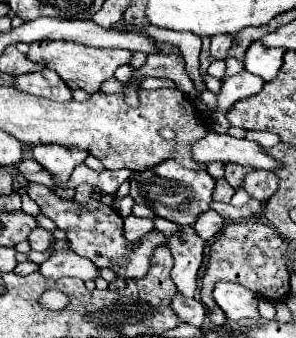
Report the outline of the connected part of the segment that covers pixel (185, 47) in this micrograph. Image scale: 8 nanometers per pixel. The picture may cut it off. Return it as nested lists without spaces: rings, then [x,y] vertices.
[[[146,27],[144,33],[148,37],[152,37],[154,41],[158,43],[172,43],[176,45],[182,53],[184,53],[184,63],[186,63],[186,73],[188,77],[194,81],[194,87],[202,93],[206,89],[206,83],[200,75],[200,49],[202,49],[202,41],[200,37],[196,37],[194,33],[188,33],[188,31],[166,31],[166,29],[160,29],[160,27]]]

